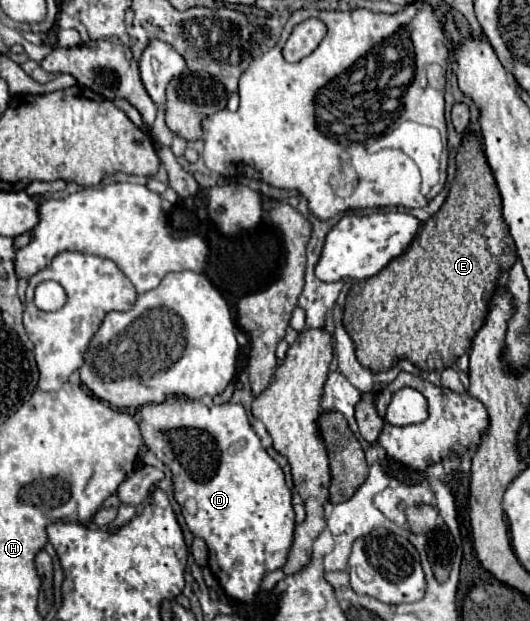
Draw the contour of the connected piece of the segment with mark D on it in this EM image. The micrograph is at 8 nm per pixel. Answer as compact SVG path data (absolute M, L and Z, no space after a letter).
M180 397L162 405L144 405L136 409L134 419L140 423L148 449L172 471L174 499L182 507L184 521L192 535L206 543L208 567L218 585L230 599L254 603L262 579L286 563L294 537L294 507L284 471L262 447L260 437L248 421L248 411L238 403L204 405L202 401Z

